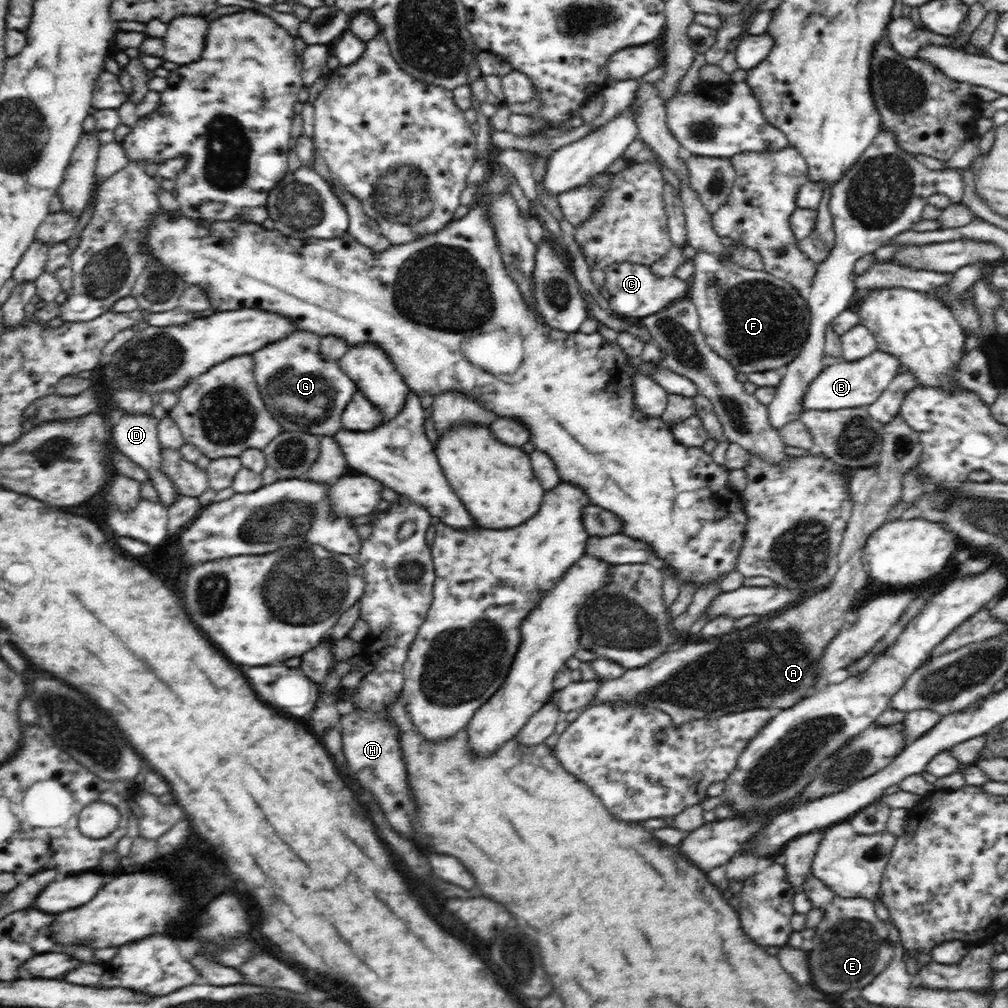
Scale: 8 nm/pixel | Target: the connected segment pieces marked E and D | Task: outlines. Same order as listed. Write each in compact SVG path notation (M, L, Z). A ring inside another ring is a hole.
M812 872L806 877L803 890L812 900L812 906L824 909L824 916L815 927L812 942L807 947L814 984L826 994L866 988L894 956L894 930L878 918L871 899L836 896Z
M124 413L118 423L112 428L111 442L113 448L125 454L132 462L142 466L150 475L150 483L157 490L159 503L163 506L172 506L174 500L180 496L174 483L161 471L161 444L158 440L158 419L154 415Z

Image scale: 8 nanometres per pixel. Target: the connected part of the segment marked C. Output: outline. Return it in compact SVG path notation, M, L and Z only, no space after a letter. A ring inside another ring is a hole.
M630 262L610 264L605 269L605 287L609 291L609 307L615 316L626 320L640 320L641 318L660 312L669 307L676 299L688 296L689 281L680 280L677 276L654 276L648 265Z

